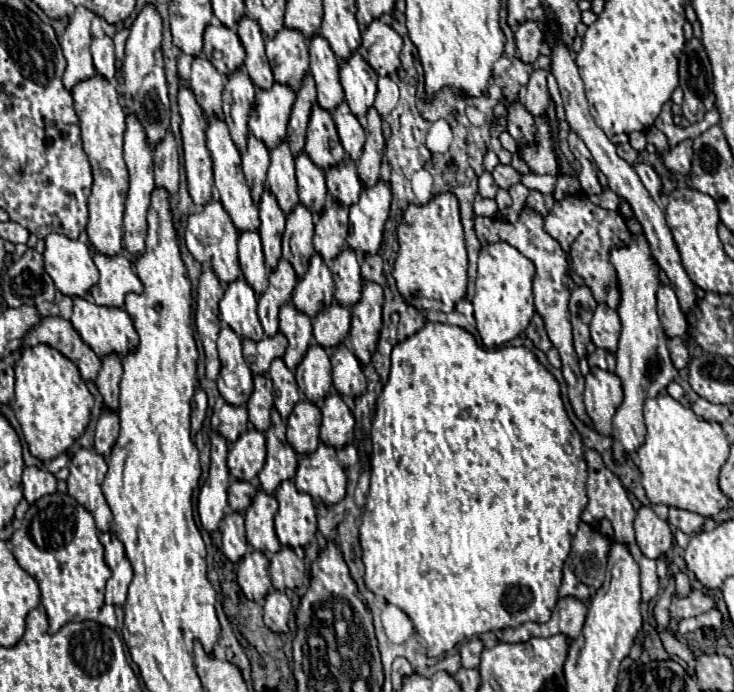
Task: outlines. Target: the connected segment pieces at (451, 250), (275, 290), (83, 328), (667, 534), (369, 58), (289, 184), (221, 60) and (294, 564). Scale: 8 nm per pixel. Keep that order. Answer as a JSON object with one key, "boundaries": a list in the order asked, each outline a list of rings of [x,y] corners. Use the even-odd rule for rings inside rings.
{"boundaries":[[[[438,193],[424,205],[410,203],[396,231],[400,251],[394,263],[392,277],[396,279],[398,291],[414,307],[450,313],[454,305],[464,299],[468,281],[468,257],[456,195]]],[[[280,259],[278,267],[270,273],[268,291],[258,297],[258,317],[268,337],[278,333],[278,311],[284,303],[292,299],[296,283],[298,279],[296,279],[296,273],[292,271],[292,265]]],[[[74,297],[74,313],[70,321],[80,333],[80,337],[96,351],[98,357],[104,357],[108,353],[124,355],[124,351],[132,351],[132,347],[136,347],[138,333],[134,329],[134,321],[122,307],[104,307],[88,301],[86,297]]],[[[640,507],[638,515],[634,519],[634,531],[636,531],[636,543],[640,551],[650,557],[658,559],[672,547],[672,531],[670,525],[660,519],[652,507]]],[[[380,19],[372,21],[372,25],[362,33],[360,55],[378,75],[390,75],[400,67],[400,49],[402,37]]],[[[288,143],[270,151],[268,169],[268,189],[276,197],[280,209],[288,215],[298,205],[298,189],[294,177],[294,157]]],[[[208,25],[204,33],[204,55],[222,73],[230,75],[242,67],[246,51],[236,31],[224,25]]],[[[282,547],[278,553],[270,555],[270,577],[278,591],[302,587],[306,570],[303,559],[291,547]]]]}

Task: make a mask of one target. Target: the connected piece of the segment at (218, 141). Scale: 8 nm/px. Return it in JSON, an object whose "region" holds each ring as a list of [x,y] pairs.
{"region":[[[210,119],[206,137],[208,137],[208,151],[210,151],[212,163],[214,163],[214,185],[216,185],[216,189],[218,189],[222,207],[226,209],[226,213],[230,215],[234,227],[236,227],[240,233],[244,233],[244,231],[258,231],[258,227],[260,227],[258,207],[252,203],[248,185],[246,185],[246,181],[244,181],[242,165],[240,165],[240,151],[236,149],[236,145],[234,145],[234,141],[232,141],[232,137],[230,137],[230,133],[228,133],[226,123],[224,123],[222,119]]]}

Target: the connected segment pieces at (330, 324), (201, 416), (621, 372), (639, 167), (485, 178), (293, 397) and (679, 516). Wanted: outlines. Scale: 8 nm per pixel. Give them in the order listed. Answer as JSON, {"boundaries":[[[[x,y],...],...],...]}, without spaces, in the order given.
{"boundaries":[[[[334,301],[312,319],[312,325],[318,345],[324,349],[334,349],[344,343],[350,331],[350,311]]],[[[198,389],[192,399],[192,435],[200,431],[204,419],[206,419],[206,395],[202,389]]],[[[632,233],[630,245],[612,249],[610,263],[616,271],[616,279],[620,287],[618,315],[622,321],[622,331],[616,349],[616,375],[622,379],[622,387],[624,387],[624,401],[620,403],[612,419],[614,439],[616,439],[614,459],[624,461],[624,453],[636,451],[644,441],[644,431],[646,431],[644,417],[642,417],[644,399],[658,395],[662,389],[666,389],[666,385],[678,375],[678,371],[670,359],[666,335],[664,331],[660,331],[660,319],[656,313],[656,291],[660,285],[658,279],[660,267],[652,257],[644,233]]],[[[636,163],[634,169],[636,169],[640,181],[644,183],[644,187],[648,189],[648,193],[652,195],[652,199],[658,201],[660,199],[660,193],[662,193],[662,183],[660,183],[660,177],[656,175],[654,167],[648,165],[648,163]]],[[[484,171],[484,173],[480,175],[480,179],[478,179],[478,193],[480,193],[482,197],[494,199],[496,191],[498,191],[498,185],[494,183],[494,179],[492,179],[492,173]]],[[[274,359],[268,375],[274,383],[274,407],[278,409],[280,417],[286,421],[288,415],[292,413],[292,407],[302,399],[294,373],[284,365],[282,359]]],[[[670,507],[670,517],[668,521],[678,527],[680,531],[692,535],[692,533],[698,533],[704,529],[704,517],[698,515],[698,513],[692,513],[692,511],[684,511],[684,509],[676,509],[676,507]]]]}

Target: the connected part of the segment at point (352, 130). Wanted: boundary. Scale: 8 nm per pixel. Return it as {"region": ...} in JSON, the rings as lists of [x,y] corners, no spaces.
{"region":[[[340,103],[332,115],[334,123],[336,123],[336,129],[338,129],[338,135],[340,135],[340,141],[342,141],[342,147],[344,151],[348,153],[348,157],[358,163],[360,155],[362,155],[362,147],[364,147],[364,141],[366,141],[366,133],[360,125],[360,121],[350,113],[348,105],[346,103]]]}

